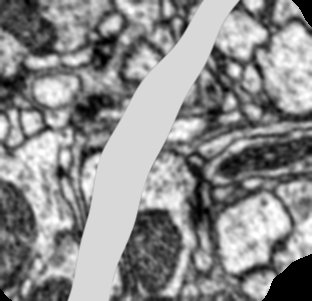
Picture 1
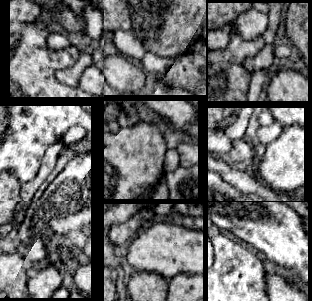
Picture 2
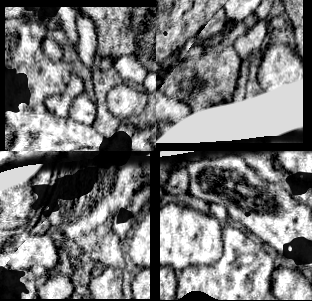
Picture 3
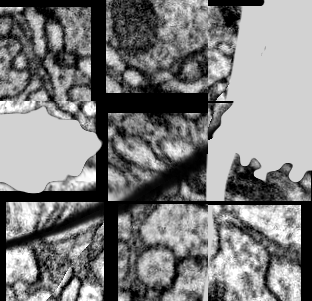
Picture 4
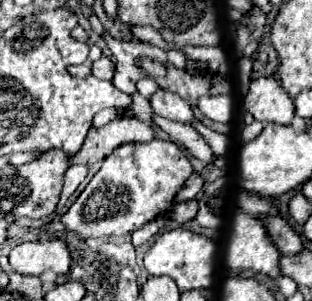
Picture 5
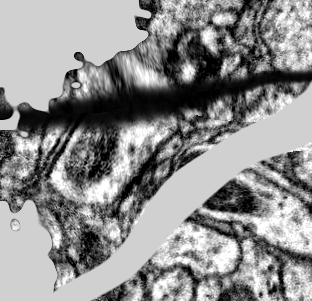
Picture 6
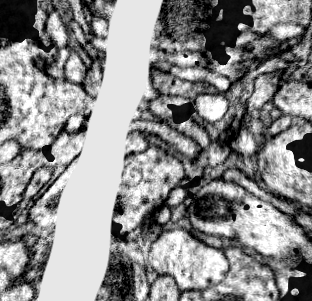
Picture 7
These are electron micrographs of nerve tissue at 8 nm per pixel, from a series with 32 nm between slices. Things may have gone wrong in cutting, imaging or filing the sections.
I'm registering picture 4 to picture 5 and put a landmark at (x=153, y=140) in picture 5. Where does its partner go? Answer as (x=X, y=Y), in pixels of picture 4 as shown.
(x=122, y=189)

